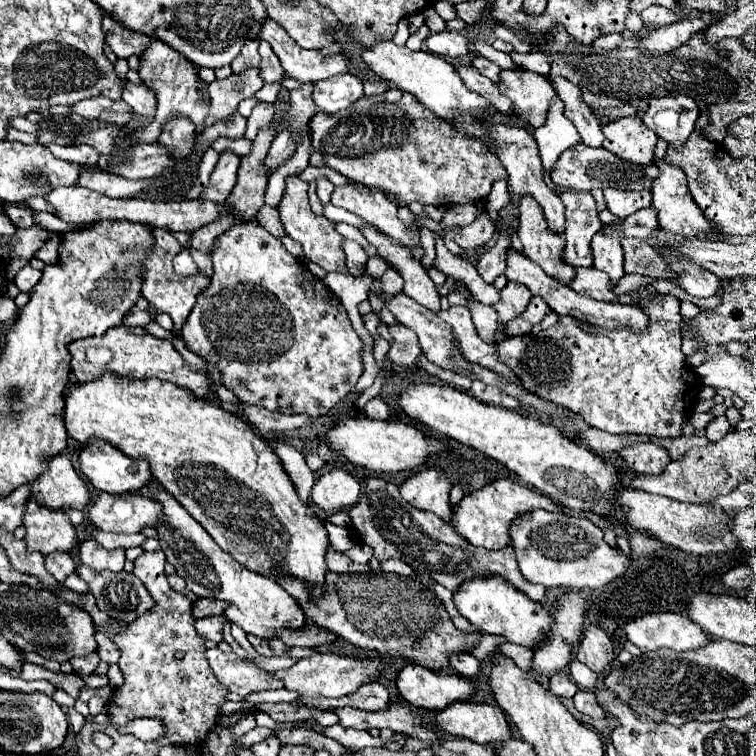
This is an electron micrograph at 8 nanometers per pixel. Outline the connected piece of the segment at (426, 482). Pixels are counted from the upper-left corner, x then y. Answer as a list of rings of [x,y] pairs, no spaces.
[[[427,468],[423,472],[413,474],[401,486],[401,496],[415,508],[427,510],[443,518],[445,522],[451,520],[451,504],[449,504],[449,478],[437,470]]]

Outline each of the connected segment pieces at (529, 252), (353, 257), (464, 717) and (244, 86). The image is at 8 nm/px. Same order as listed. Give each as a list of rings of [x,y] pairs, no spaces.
[[[521,198],[519,202],[519,230],[517,230],[525,256],[539,264],[549,276],[557,278],[561,284],[569,284],[575,276],[575,268],[563,262],[565,238],[551,234],[547,230],[547,218],[533,198]]]
[[[349,242],[349,248],[345,250],[347,254],[347,268],[349,268],[349,274],[359,278],[359,270],[365,270],[365,264],[367,264],[367,254],[365,250],[355,244],[355,242]]]
[[[455,702],[453,706],[435,712],[435,726],[475,744],[499,744],[511,740],[511,728],[503,710],[489,704]]]
[[[249,68],[239,74],[231,74],[229,78],[211,82],[207,86],[209,98],[211,98],[211,110],[205,118],[205,126],[211,126],[235,114],[239,102],[253,96],[261,86],[263,86],[263,78],[259,78],[257,68]]]

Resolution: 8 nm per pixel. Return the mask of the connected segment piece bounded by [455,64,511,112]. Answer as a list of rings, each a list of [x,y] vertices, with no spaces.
[[[455,64],[455,70],[459,72],[459,76],[463,78],[463,84],[465,84],[469,90],[485,96],[497,110],[505,110],[505,112],[507,112],[507,110],[511,108],[511,102],[509,102],[505,96],[499,94],[495,82],[491,82],[491,80],[485,78],[485,76],[481,76],[481,74],[477,72],[477,68],[473,68],[473,66],[469,66],[469,64]]]

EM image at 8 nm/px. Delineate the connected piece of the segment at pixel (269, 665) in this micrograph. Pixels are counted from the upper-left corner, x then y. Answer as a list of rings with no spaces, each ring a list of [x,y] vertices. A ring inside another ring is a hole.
[[[251,654],[249,660],[255,662],[255,664],[259,664],[259,668],[263,668],[263,670],[267,670],[267,672],[277,672],[277,670],[281,670],[281,668],[289,668],[289,666],[295,664],[295,658],[279,658],[279,656],[263,658],[263,656]]]

